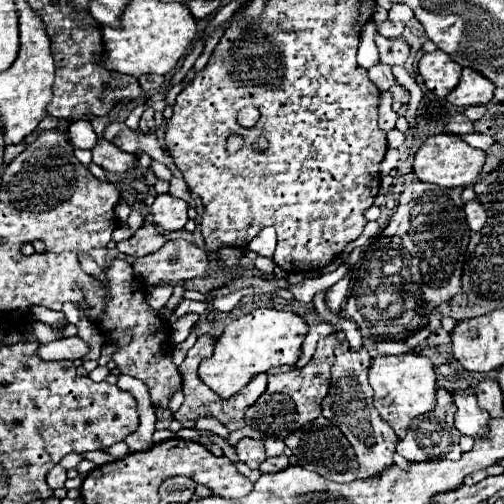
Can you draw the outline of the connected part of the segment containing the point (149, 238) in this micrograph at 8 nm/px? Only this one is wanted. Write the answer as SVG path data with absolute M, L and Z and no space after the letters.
M134 201L132 209L140 211L142 217L144 217L144 223L142 227L124 243L120 243L120 251L126 253L126 255L134 255L134 257L144 257L148 253L156 253L160 251L160 247L164 247L164 243L168 241L166 235L162 235L154 221L152 221L152 213L150 213L150 207L144 203L144 201Z

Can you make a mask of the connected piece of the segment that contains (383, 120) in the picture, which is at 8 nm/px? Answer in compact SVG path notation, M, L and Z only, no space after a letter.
M384 91L380 95L380 105L378 105L378 123L380 123L380 129L384 129L384 131L394 129L396 119L398 119L398 113L392 111L392 93Z

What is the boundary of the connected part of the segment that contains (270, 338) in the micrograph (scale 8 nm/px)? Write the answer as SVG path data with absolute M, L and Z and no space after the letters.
M276 309L250 311L224 329L224 333L218 337L214 355L200 363L198 375L212 391L228 399L236 395L256 373L268 371L278 365L294 365L298 361L298 351L304 343L306 333L308 323L298 313Z

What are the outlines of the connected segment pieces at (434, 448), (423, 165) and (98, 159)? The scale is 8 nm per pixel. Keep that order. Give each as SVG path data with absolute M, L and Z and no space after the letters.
M438 387L434 411L428 411L410 423L410 429L408 429L406 437L398 441L396 451L408 461L430 461L430 459L432 461L436 461L436 459L456 461L456 459L460 459L460 455L462 455L462 451L458 447L460 433L454 429L454 413L456 413L456 405L454 405L452 393L446 387Z
M432 135L424 141L424 145L418 149L414 157L414 175L420 181L436 183L440 187L470 187L474 185L476 177L482 171L482 165L486 161L486 153L482 149L470 147L466 141L462 141L458 135Z
M98 139L98 143L92 149L92 161L96 165L100 165L104 171L112 171L112 173L124 173L132 167L136 167L138 157L132 153L124 153L120 149L116 149L116 145Z

